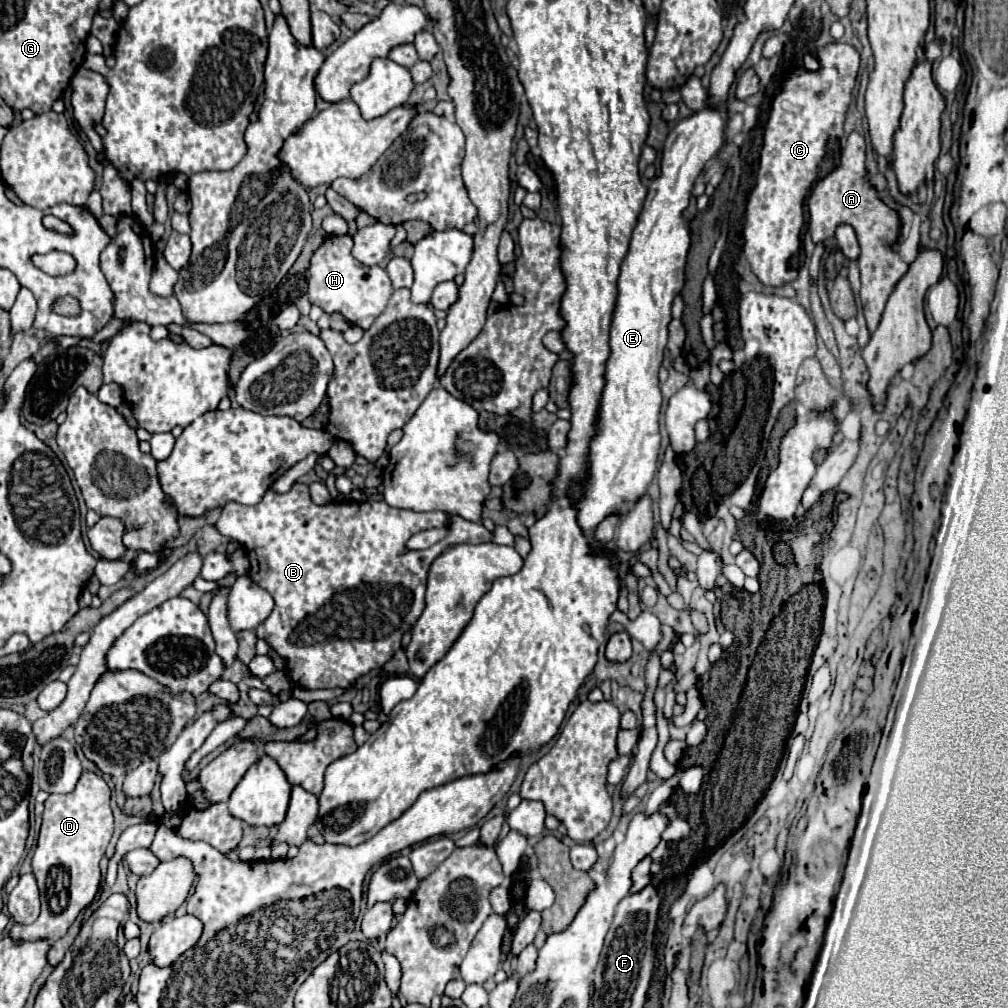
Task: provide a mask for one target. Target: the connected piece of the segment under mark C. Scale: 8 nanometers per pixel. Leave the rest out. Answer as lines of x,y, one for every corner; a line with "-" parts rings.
831,42
817,50
815,56
821,68
817,72
795,68
773,100
773,110
765,126
757,182
747,200
743,252
763,286
779,288
799,276
799,270
791,266
791,258
801,248
799,236
805,224
803,200
817,178
827,140
831,136
843,136
843,122
859,72
861,54
851,44

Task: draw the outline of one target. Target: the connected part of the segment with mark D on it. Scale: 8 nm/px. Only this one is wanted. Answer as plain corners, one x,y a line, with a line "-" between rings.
83,772
71,794
49,794
45,800
37,848
31,860
31,874
39,884
41,914
31,926
15,924
9,932
11,938
49,938
55,942
65,936
77,914
89,906
99,892
99,862
105,856
107,844
113,836
113,822
111,788
101,774

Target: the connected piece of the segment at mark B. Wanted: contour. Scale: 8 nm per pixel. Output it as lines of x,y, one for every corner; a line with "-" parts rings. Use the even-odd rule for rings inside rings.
295,482
291,486
291,490
287,494
277,494
273,490
269,490
263,500
255,506
243,506
243,504
237,504
237,502
227,502
223,506
223,512
215,524
215,528
219,530
219,534
223,536
231,536
233,540
241,542
241,546
245,548
247,552
247,558
251,562
251,568
249,568
249,576
261,586
265,588
273,600
275,600
275,608
273,612
269,614
269,618
257,626
257,636
259,638
265,638
267,644
279,654
285,658
285,664
287,664
287,674
289,678
301,686
301,688
309,688
309,690
315,690
315,688
349,688
359,676
367,674
369,670
373,668
381,668
399,648
401,648
401,638
405,632
409,632
415,622
419,620
419,616
423,614
425,610
425,588
427,588
427,572
429,572
429,566
431,562
443,552
447,550
449,546
455,546
455,544
481,544
481,542
491,542
491,534
489,530
479,524
479,522
469,522
469,520
463,520
461,516
447,516
447,512
411,512
411,510
399,510
399,508
391,508
387,506
385,500
367,500
367,502
345,502
345,504
337,504
337,502
331,502
327,506
317,506
313,504
313,500
309,498
309,486
301,484
301,482
-
441,526
447,526
447,536
443,540
439,540
437,544
433,544
431,548
419,552
419,554
407,554
405,550
405,542
411,534
419,532
419,530
427,530
427,528
441,528

